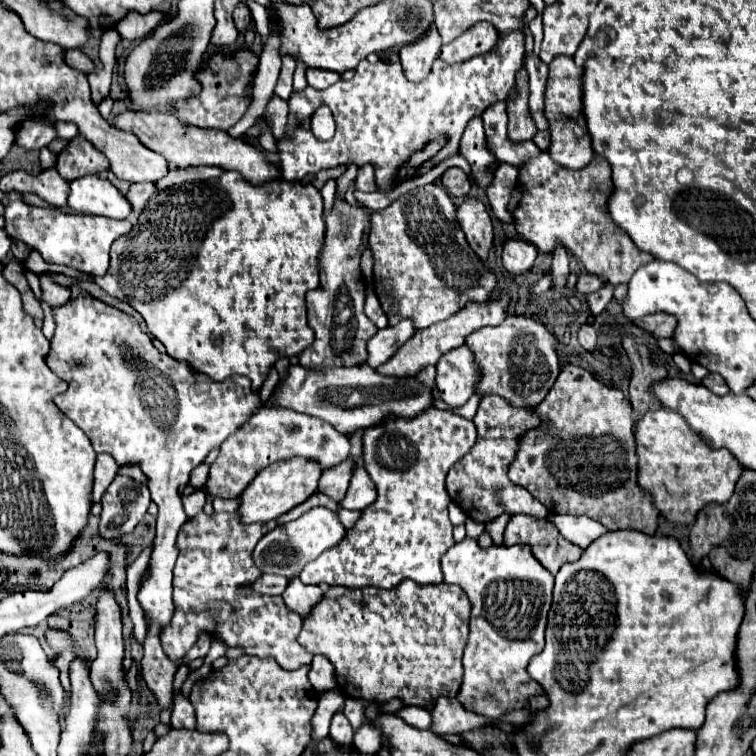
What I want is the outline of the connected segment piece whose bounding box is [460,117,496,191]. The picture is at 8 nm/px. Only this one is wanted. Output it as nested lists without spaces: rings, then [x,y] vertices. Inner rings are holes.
[[[480,117],[470,119],[470,123],[466,125],[466,131],[460,139],[460,155],[468,159],[474,183],[486,191],[494,179],[490,165],[496,161],[496,157],[488,147],[488,139]]]

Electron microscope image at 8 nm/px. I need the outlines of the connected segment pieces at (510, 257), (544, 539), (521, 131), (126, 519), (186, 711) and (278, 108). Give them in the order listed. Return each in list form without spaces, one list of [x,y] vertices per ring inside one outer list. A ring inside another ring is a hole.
[[[508,239],[502,251],[504,269],[512,275],[522,275],[532,269],[536,253],[538,251],[532,243],[526,243],[524,239]]]
[[[514,515],[506,525],[504,545],[530,543],[534,557],[556,575],[564,563],[572,563],[582,555],[582,547],[566,541],[558,529],[546,519],[534,519],[528,515]]]
[[[518,71],[518,79],[516,79],[516,87],[518,87],[518,97],[508,105],[508,139],[512,143],[522,143],[528,141],[536,135],[536,125],[530,119],[530,111],[528,111],[528,103],[526,103],[526,71]]]
[[[116,475],[102,495],[104,509],[100,515],[100,533],[108,539],[118,539],[130,533],[146,515],[148,505],[150,493],[146,485],[124,475]]]
[[[178,695],[174,701],[174,711],[172,711],[170,723],[176,729],[194,729],[194,707],[182,695]]]
[[[277,95],[273,96],[264,111],[264,118],[269,124],[272,134],[278,139],[286,137],[286,123],[288,116],[288,104]]]

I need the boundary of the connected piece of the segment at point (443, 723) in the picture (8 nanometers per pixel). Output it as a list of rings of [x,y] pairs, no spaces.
[[[436,697],[426,709],[432,715],[430,729],[436,735],[462,735],[482,727],[484,723],[494,721],[494,719],[482,719],[480,715],[474,715],[472,711],[468,711],[456,699],[450,697]]]

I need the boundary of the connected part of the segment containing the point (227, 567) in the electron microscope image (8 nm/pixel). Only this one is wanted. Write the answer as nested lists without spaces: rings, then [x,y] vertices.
[[[314,493],[310,499],[306,499],[306,503],[300,503],[282,515],[282,519],[264,523],[262,529],[254,529],[254,525],[242,527],[242,523],[236,519],[236,513],[214,513],[212,517],[200,513],[184,523],[178,535],[180,555],[174,567],[176,611],[172,623],[164,627],[160,635],[162,647],[170,649],[170,659],[174,663],[178,663],[194,647],[200,631],[208,631],[210,635],[220,637],[228,647],[244,647],[248,655],[272,657],[284,669],[310,665],[312,655],[298,643],[302,619],[286,609],[282,597],[242,593],[238,587],[248,585],[262,575],[252,563],[254,545],[274,527],[298,519],[312,507],[326,507],[336,511],[338,503],[322,493]]]

